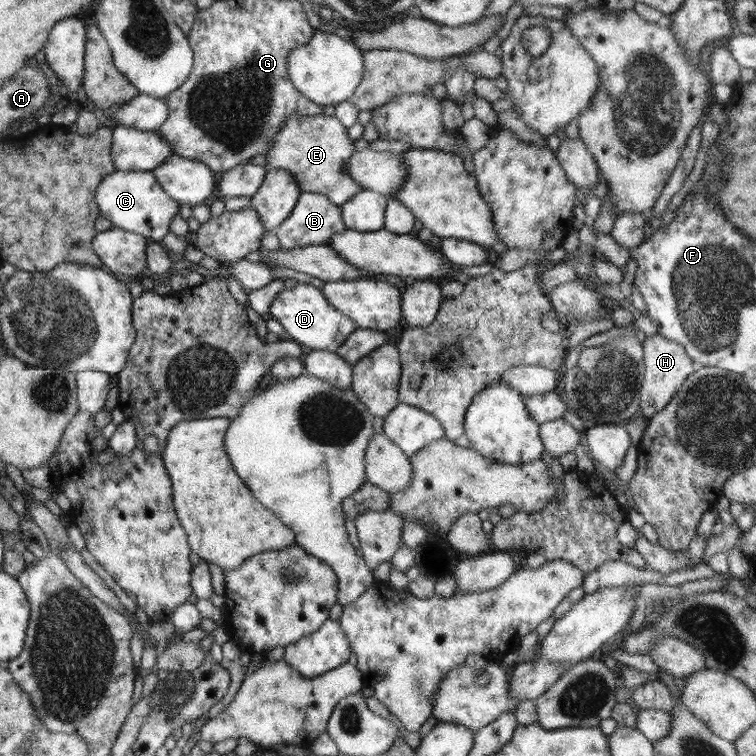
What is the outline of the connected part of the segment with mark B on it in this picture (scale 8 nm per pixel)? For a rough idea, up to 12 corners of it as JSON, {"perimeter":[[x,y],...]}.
{"perimeter":[[302,192],[274,232],[281,248],[328,243],[346,229],[340,205]]}

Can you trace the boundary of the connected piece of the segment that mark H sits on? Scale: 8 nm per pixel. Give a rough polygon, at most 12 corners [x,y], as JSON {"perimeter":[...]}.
{"perimeter":[[662,335],[643,346],[640,413],[666,408],[697,365]]}

